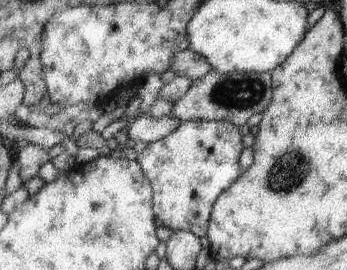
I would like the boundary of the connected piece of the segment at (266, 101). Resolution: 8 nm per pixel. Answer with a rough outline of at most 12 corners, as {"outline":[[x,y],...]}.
{"outline":[[272,73],[193,81],[171,114],[237,126],[267,110]]}

